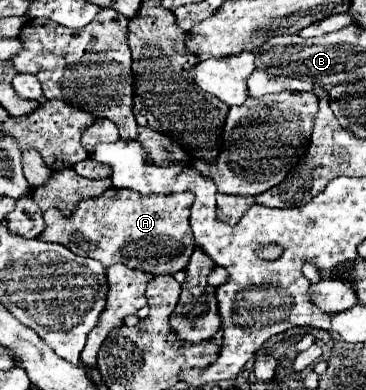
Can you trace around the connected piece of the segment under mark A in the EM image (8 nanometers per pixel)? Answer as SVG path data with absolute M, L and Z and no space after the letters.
M110 188L100 198L82 200L70 218L64 218L56 208L44 212L46 228L38 238L62 244L76 256L94 258L106 268L124 264L152 276L176 274L186 270L194 252L194 236L188 224L192 202L192 192L150 194L144 198L134 190Z

